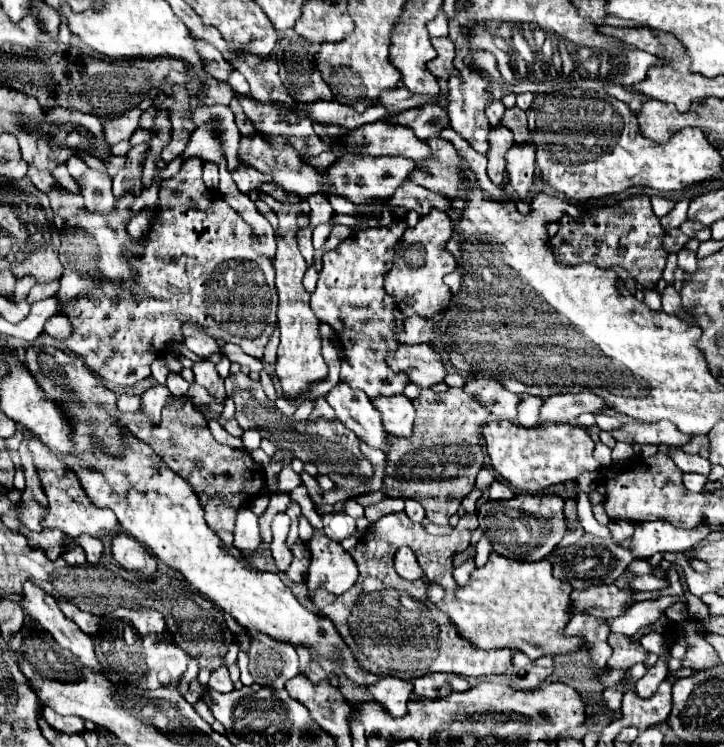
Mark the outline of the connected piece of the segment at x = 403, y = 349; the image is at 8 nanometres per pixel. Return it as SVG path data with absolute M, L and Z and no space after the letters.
M430 344L398 346L394 354L386 356L386 364L396 374L404 372L412 384L422 386L422 388L430 388L442 382L446 376L442 358Z

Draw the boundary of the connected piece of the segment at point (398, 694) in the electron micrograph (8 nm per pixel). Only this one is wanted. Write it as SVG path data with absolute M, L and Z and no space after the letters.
M384 676L376 684L368 686L374 700L382 702L382 706L386 710L390 710L392 716L404 716L406 714L406 704L410 700L412 688L414 688L412 682L400 680L394 676Z

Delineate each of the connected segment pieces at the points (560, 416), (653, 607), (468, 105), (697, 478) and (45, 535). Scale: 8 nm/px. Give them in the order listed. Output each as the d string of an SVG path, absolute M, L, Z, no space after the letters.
M580 392L580 394L554 394L544 398L544 404L540 408L540 422L564 422L572 424L582 412L598 412L606 404L592 392Z
M662 596L658 600L646 600L646 602L638 602L634 604L626 614L614 618L614 620L608 620L606 624L610 626L610 632L614 634L626 634L626 636L632 636L636 634L642 626L646 624L654 624L660 620L660 616L664 614L664 610L678 602L682 598L678 596Z
M458 74L448 80L447 112L450 125L476 151L486 155L490 148L487 141L490 124L485 115L488 100L483 96L466 93L465 83Z
M684 474L682 480L690 492L702 492L702 488L706 484L706 476L702 476L702 474Z
M20 524L20 534L24 534L28 538L28 544L30 548L34 546L36 550L42 550L48 560L58 560L66 550L72 550L76 544L74 540L70 540L64 532L58 532L58 530L42 530L40 534L32 532L32 530L26 530L22 524Z

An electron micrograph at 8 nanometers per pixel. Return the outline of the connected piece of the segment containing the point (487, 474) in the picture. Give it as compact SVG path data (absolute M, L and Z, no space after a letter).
M482 468L480 472L478 472L478 478L476 478L476 486L478 486L478 490L480 492L486 492L488 490L488 486L494 482L494 474L492 474L492 470L490 468Z

